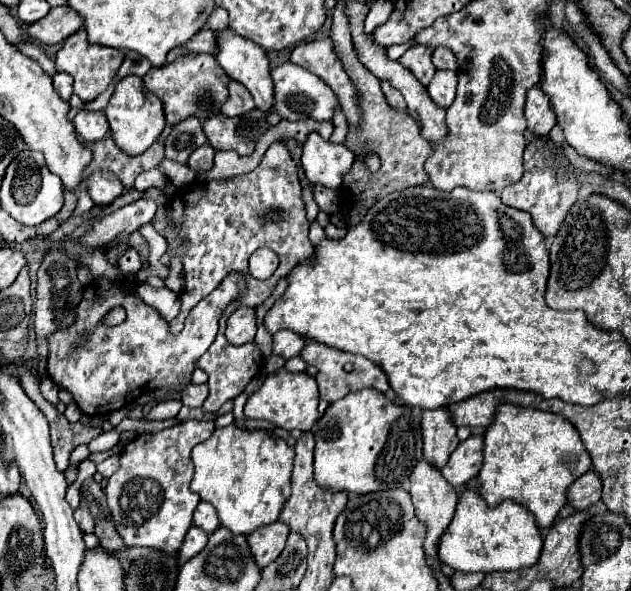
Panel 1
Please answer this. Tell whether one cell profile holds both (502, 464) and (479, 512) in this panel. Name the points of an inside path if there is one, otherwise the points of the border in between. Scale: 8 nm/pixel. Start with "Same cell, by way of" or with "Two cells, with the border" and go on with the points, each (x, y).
Two cells, with the border (474, 486), (476, 492), (483, 498), (483, 501), (486, 501), (486, 504), (492, 508), (497, 507), (504, 500), (513, 500), (526, 508)

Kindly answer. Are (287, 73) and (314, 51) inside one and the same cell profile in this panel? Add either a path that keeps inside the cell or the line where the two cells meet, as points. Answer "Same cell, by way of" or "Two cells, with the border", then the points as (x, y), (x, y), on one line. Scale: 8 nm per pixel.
Two cells, with the border (289, 61), (313, 72), (320, 80), (326, 82), (334, 91), (334, 94), (336, 94), (339, 107)

